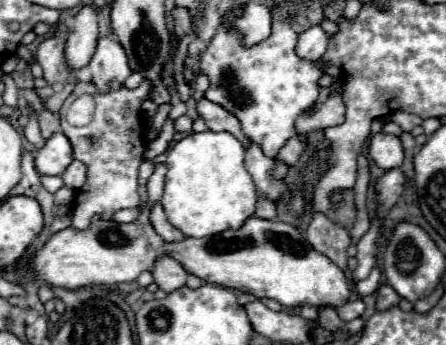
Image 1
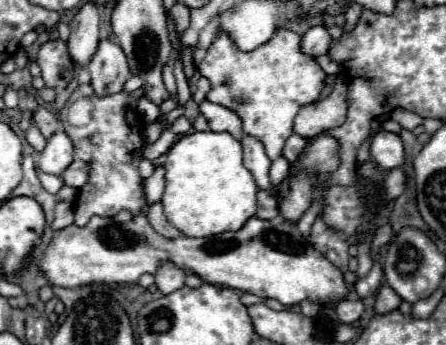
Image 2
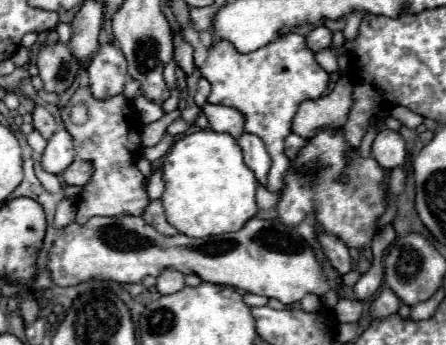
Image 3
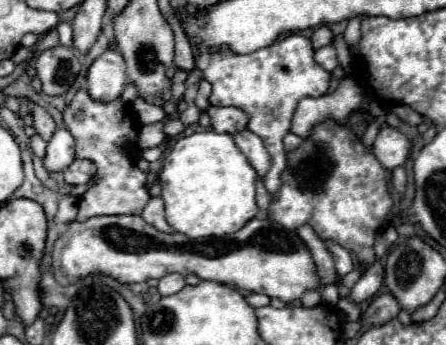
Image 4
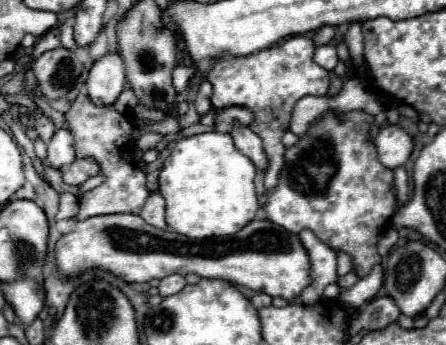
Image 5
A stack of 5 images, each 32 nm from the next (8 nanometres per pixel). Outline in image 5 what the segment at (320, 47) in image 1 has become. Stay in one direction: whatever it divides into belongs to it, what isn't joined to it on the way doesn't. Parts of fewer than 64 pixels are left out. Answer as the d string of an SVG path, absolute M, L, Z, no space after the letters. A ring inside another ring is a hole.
M322 26L322 28L316 32L314 44L316 44L316 46L330 44L334 38L336 38L336 28L334 28L334 26Z

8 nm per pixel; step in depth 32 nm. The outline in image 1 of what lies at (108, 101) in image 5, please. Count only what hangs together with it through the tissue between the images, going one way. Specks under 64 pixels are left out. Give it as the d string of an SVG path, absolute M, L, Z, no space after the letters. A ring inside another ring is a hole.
M114 36L98 38L98 46L88 68L92 70L92 84L102 94L122 88L124 80L132 74L126 52Z

